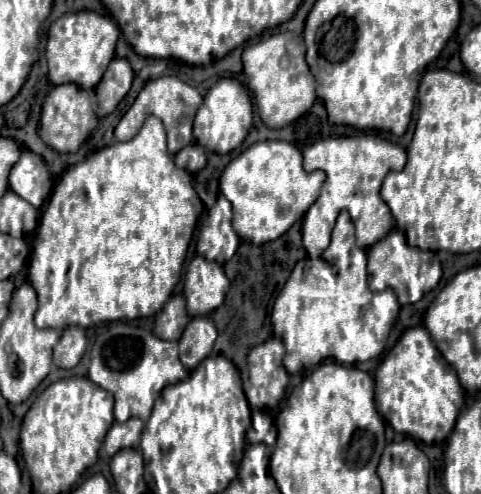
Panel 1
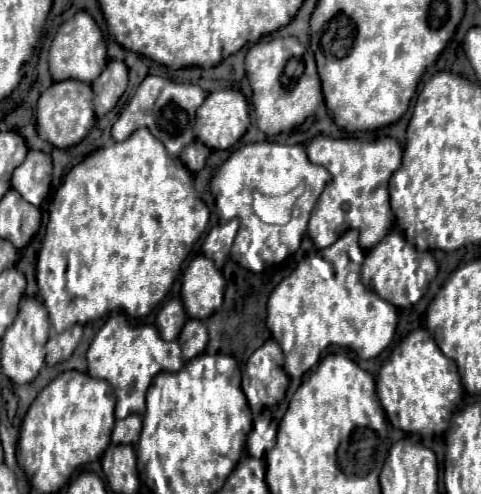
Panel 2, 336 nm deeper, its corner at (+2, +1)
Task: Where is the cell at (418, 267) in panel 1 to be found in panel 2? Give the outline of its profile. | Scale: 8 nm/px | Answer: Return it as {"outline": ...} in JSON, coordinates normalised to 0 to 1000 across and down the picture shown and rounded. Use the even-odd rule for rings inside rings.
{"outline":[[[813,468],[788,496],[767,504],[751,540],[751,569],[821,621],[842,623],[867,613],[892,571],[906,561],[909,534],[896,510],[873,512],[842,484],[834,468]]]}

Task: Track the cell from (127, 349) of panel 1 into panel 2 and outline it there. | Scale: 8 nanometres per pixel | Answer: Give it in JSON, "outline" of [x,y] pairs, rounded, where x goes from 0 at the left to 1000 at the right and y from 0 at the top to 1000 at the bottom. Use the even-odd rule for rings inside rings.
{"outline":[[[235,638],[222,646],[214,666],[198,678],[181,711],[185,759],[198,767],[218,767],[243,804],[239,844],[260,848],[272,836],[301,836],[301,796],[318,763],[335,751],[372,751],[380,743],[376,702],[368,690],[335,686],[326,662],[318,658],[272,658],[260,638]]]}

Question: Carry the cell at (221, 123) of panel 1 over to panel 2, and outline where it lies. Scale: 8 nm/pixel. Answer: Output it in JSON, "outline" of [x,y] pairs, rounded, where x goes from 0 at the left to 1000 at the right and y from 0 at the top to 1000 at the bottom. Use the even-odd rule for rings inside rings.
{"outline":[[[455,180],[410,221],[405,273],[435,302],[484,298],[518,257],[518,213],[501,184]]]}

